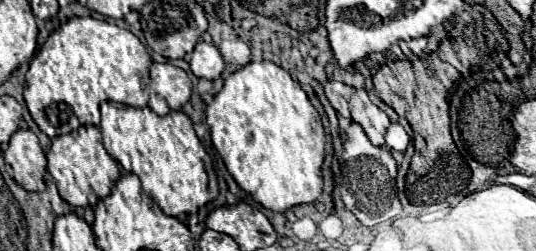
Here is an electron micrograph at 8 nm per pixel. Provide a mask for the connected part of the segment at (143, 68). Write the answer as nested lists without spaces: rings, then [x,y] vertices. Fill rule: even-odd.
[[[72,17],[62,27],[50,33],[46,43],[30,61],[26,71],[24,99],[26,107],[44,131],[44,115],[58,133],[48,133],[50,137],[70,133],[78,125],[98,125],[100,123],[100,103],[106,99],[146,107],[150,77],[148,69],[152,57],[140,39],[114,23],[94,17]]]

